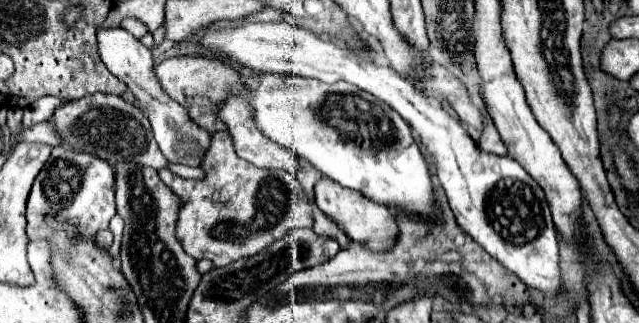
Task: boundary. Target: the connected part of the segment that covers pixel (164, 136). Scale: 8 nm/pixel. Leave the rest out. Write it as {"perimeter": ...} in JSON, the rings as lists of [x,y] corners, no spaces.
{"perimeter":[[[121,27],[99,31],[97,41],[99,41],[99,55],[101,55],[101,61],[105,63],[105,67],[129,87],[129,91],[133,93],[133,97],[137,99],[141,109],[145,109],[149,123],[153,127],[157,145],[163,151],[163,155],[169,159],[169,163],[199,167],[211,145],[211,133],[207,129],[199,127],[197,123],[193,123],[189,113],[163,91],[157,75],[153,71],[155,63],[153,63],[151,51],[147,47],[143,47],[139,43],[139,39],[135,39],[131,33],[127,33]]]}

